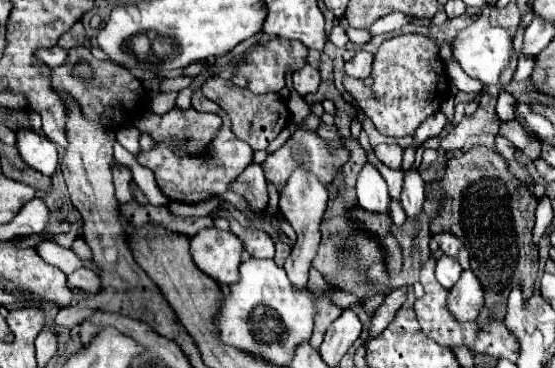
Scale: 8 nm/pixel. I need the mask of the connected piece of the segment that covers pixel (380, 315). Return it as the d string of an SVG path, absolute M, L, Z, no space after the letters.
M406 286L394 290L384 302L382 306L376 310L376 314L370 320L370 330L368 336L380 336L380 332L392 322L392 318L396 316L396 312L402 308L402 304L406 302Z

